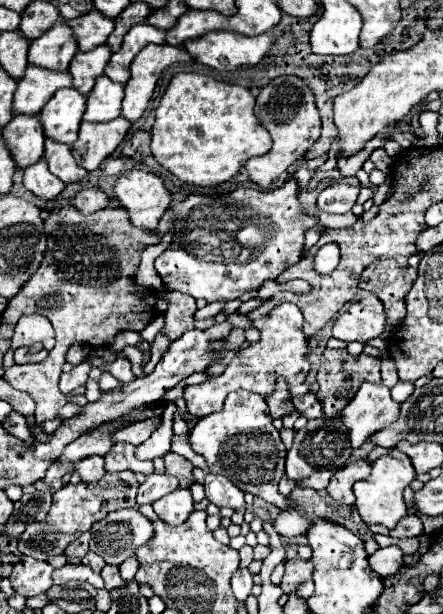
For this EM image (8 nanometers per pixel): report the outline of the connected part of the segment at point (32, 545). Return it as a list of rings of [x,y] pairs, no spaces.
[[[119,472],[119,474],[105,474],[99,482],[93,484],[65,484],[61,490],[53,494],[53,506],[41,524],[29,524],[19,540],[19,552],[31,556],[35,560],[47,560],[47,556],[59,556],[65,552],[69,542],[77,540],[83,532],[87,532],[97,520],[105,518],[113,510],[121,508],[135,508],[135,494],[139,482],[133,472]]]

